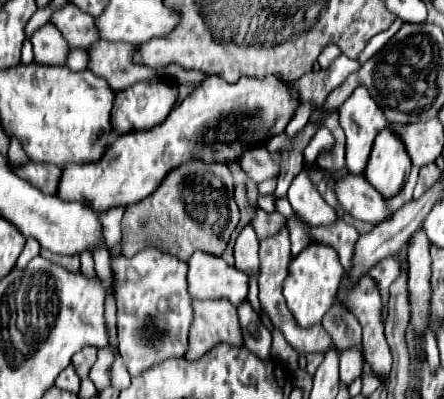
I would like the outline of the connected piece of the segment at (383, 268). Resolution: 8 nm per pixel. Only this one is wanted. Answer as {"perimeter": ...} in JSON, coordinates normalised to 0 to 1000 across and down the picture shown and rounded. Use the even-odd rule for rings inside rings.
{"perimeter":[[[872,642],[863,647],[849,667],[840,667],[831,677],[831,692],[840,692],[849,702],[849,717],[863,737],[863,752],[867,752],[867,772],[863,772],[863,792],[872,792],[872,747],[876,747],[876,712],[899,697],[903,687],[903,657],[894,652],[894,642]]]}

